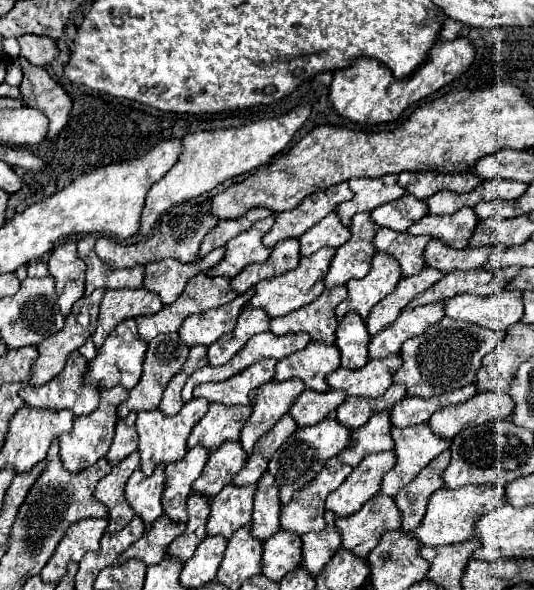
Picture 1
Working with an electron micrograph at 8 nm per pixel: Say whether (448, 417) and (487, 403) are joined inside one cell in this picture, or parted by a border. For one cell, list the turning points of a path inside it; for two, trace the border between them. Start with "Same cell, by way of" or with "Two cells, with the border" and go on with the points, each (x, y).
Same cell, by way of (468, 409)

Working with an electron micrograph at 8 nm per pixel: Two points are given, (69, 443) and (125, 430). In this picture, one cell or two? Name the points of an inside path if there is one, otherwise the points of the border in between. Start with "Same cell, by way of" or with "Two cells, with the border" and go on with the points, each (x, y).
Two cells, with the border (105, 458), (106, 454), (108, 454), (109, 452), (109, 447), (111, 446), (115, 434), (115, 427), (119, 419)

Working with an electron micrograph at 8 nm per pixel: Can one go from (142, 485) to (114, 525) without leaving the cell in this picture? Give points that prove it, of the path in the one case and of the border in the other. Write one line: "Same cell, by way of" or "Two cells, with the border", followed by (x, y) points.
Two cells, with the border (135, 515), (135, 512), (130, 508), (124, 496), (124, 488), (132, 472), (139, 469)

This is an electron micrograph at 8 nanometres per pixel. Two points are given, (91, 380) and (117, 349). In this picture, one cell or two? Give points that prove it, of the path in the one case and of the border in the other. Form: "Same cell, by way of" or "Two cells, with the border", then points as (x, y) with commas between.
Same cell, by way of (100, 361)

